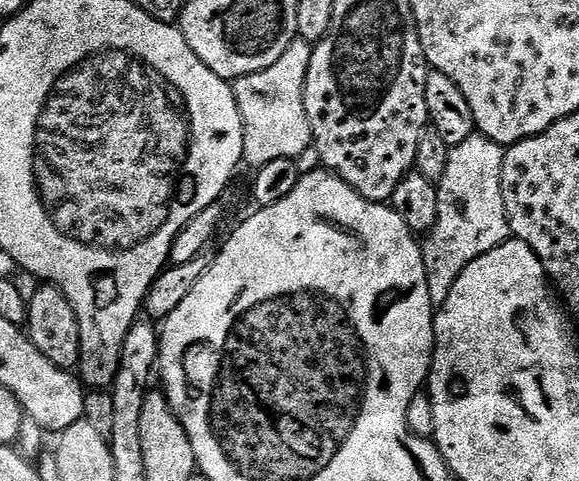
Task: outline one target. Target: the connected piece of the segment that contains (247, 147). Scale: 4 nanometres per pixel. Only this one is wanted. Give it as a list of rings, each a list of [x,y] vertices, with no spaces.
[[[294,40],[278,63],[231,82],[238,115],[242,115],[245,166],[259,167],[273,159],[300,159],[307,149],[309,152],[313,148],[310,119],[306,119],[304,106],[304,84],[312,50],[309,42]]]

